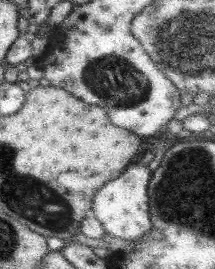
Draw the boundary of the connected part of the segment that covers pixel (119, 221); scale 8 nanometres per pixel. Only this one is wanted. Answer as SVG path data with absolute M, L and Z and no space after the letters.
M139 162L130 163L122 174L101 187L93 198L90 214L95 216L105 228L105 232L122 238L122 240L135 241L150 231L152 221L148 212L147 188L152 178L152 171L147 165Z

